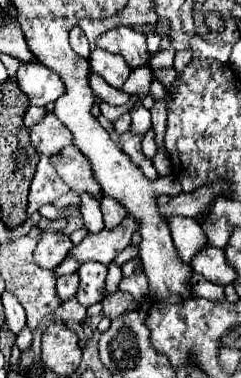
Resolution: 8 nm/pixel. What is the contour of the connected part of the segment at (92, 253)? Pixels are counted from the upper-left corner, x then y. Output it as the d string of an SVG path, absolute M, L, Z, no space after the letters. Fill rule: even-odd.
M130 217L124 219L124 223L112 231L104 229L98 235L88 235L80 245L70 249L70 257L76 257L80 263L86 261L100 261L104 265L108 265L122 249L126 249L130 245L130 237L136 231L138 225L134 225L134 221Z

